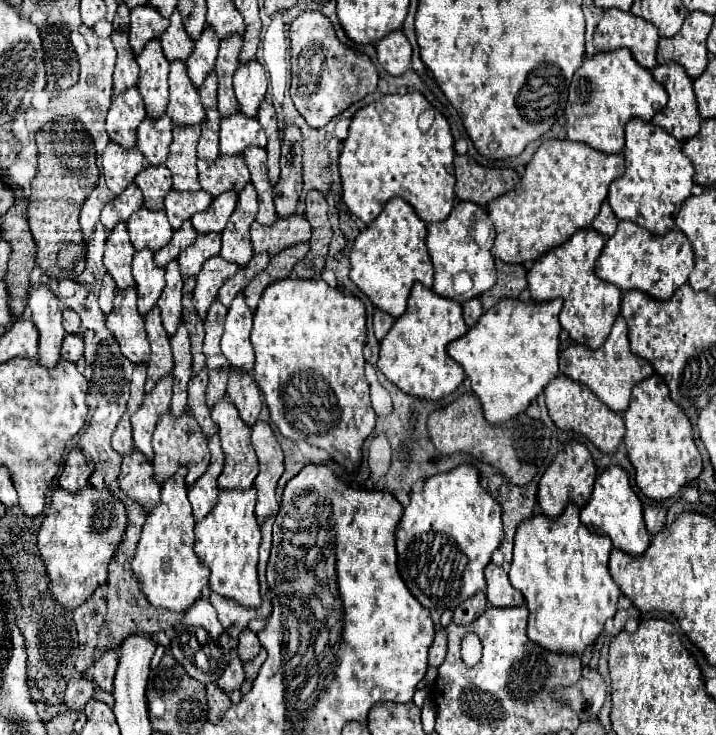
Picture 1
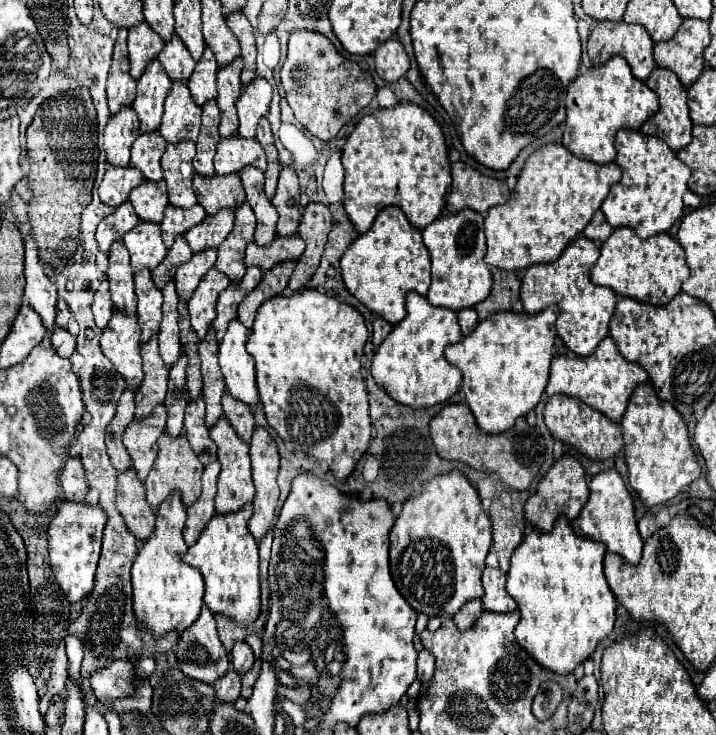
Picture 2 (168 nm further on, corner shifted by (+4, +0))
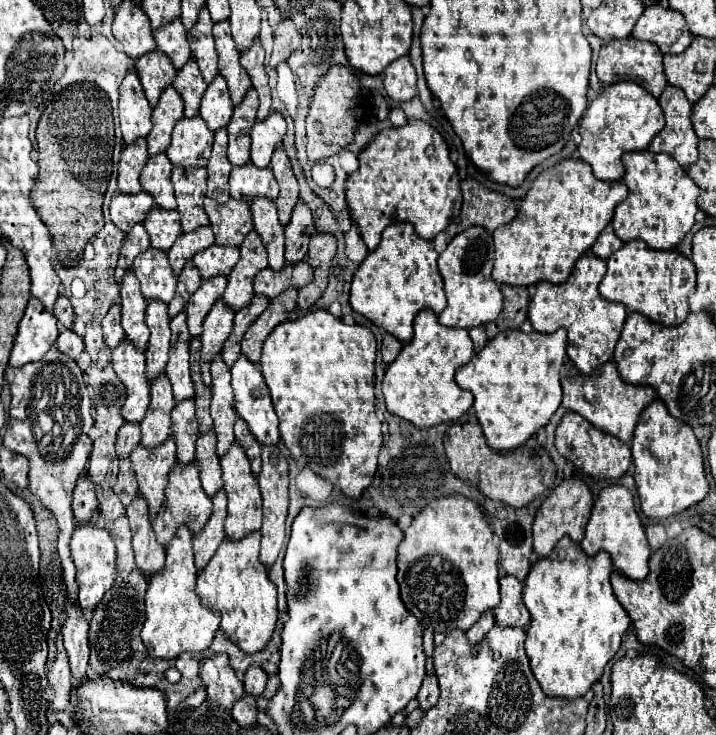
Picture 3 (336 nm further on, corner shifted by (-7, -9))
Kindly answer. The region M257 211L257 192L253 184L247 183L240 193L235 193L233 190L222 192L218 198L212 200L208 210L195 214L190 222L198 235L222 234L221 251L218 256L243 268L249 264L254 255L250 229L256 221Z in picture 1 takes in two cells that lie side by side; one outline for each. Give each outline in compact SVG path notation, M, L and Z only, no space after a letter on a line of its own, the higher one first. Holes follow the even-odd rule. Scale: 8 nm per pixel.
M247 183L238 200L233 214L222 233L221 251L218 256L243 268L249 264L254 252L250 240L250 229L256 221L258 211L257 192L253 184Z
M235 191L222 192L218 198L212 200L208 210L195 214L190 222L198 235L222 234L236 208L237 200L238 193Z

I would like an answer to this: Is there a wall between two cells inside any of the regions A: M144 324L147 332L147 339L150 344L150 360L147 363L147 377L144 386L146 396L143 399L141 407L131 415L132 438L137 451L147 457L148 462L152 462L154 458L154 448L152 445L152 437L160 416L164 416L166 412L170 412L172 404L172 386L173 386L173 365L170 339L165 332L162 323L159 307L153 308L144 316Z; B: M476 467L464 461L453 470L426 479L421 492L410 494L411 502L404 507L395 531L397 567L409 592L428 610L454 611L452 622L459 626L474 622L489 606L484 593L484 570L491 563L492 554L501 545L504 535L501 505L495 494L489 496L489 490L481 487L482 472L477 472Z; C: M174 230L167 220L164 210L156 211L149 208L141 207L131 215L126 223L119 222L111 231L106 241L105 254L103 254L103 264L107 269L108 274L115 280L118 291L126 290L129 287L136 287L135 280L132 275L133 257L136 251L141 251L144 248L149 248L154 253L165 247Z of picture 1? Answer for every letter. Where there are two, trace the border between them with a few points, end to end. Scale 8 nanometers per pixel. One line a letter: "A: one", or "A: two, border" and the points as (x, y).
A: two, border (171, 373), (164, 375), (146, 393)
B: two, border (483, 591), (477, 591), (465, 599), (454, 611)
C: two, border (126, 223), (130, 243), (135, 251)

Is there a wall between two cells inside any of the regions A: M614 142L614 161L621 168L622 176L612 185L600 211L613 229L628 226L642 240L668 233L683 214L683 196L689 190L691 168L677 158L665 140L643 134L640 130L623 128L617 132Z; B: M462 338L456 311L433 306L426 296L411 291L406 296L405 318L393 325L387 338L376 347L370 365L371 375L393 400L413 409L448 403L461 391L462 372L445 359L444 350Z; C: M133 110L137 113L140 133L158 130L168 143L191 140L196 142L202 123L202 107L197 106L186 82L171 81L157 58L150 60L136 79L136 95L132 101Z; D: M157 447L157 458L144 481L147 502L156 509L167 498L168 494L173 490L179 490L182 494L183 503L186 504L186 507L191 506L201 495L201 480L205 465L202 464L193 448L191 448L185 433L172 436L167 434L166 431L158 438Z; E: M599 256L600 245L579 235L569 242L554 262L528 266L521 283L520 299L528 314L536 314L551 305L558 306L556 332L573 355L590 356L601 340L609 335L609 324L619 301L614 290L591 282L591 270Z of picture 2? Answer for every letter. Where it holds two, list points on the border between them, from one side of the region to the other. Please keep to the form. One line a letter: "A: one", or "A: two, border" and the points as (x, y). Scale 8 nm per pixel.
A: one
B: one
C: two, border (172, 81), (164, 97), (163, 112), (158, 129)
D: one
E: one

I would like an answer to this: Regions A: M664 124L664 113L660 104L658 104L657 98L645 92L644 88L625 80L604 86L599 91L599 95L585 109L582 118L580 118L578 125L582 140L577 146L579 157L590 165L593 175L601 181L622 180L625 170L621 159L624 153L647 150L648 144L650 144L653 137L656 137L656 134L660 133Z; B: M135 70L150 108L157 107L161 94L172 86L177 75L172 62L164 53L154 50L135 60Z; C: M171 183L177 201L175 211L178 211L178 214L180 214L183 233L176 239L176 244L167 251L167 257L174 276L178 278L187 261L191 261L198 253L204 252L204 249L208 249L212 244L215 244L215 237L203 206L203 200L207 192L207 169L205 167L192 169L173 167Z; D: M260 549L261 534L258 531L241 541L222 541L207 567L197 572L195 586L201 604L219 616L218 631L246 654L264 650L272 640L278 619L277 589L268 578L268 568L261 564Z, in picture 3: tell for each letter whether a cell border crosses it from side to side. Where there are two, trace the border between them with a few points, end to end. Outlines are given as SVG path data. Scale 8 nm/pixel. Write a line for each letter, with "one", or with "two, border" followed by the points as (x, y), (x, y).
A: one
B: one
C: two, border (209, 226), (203, 225), (193, 231), (183, 232)
D: one

